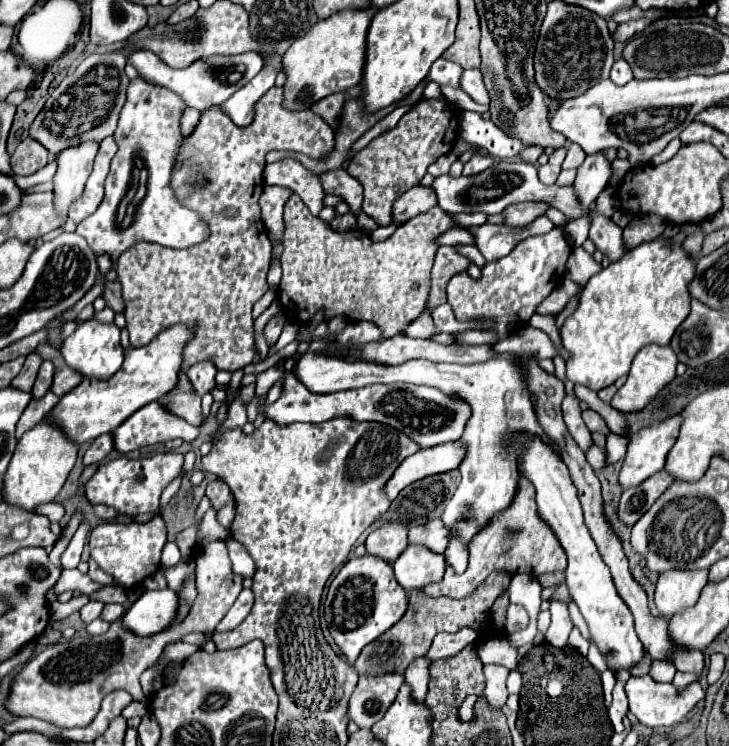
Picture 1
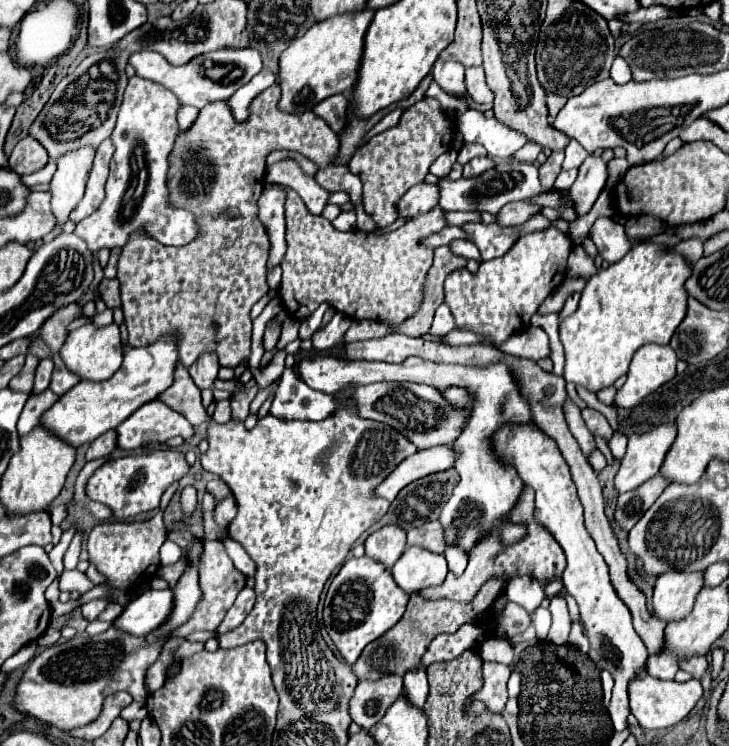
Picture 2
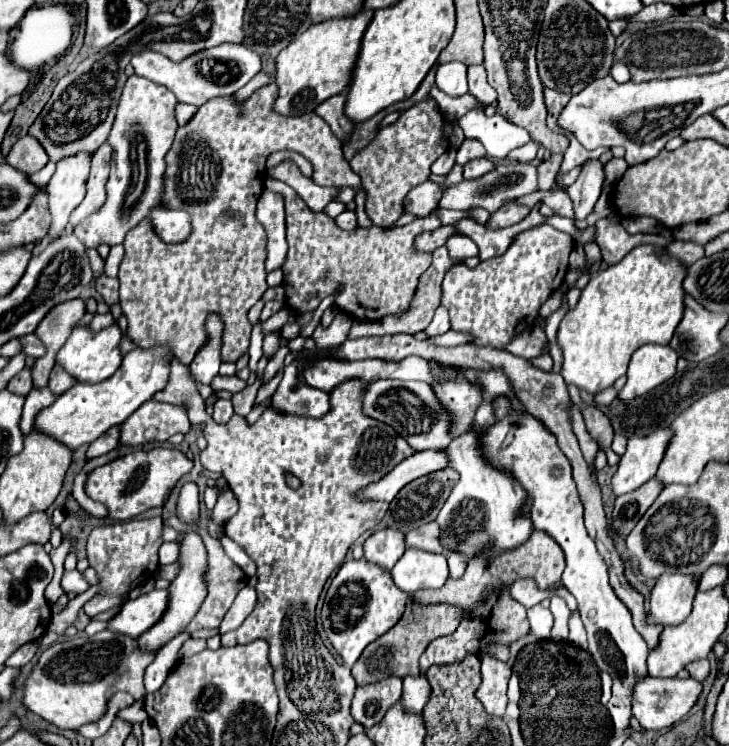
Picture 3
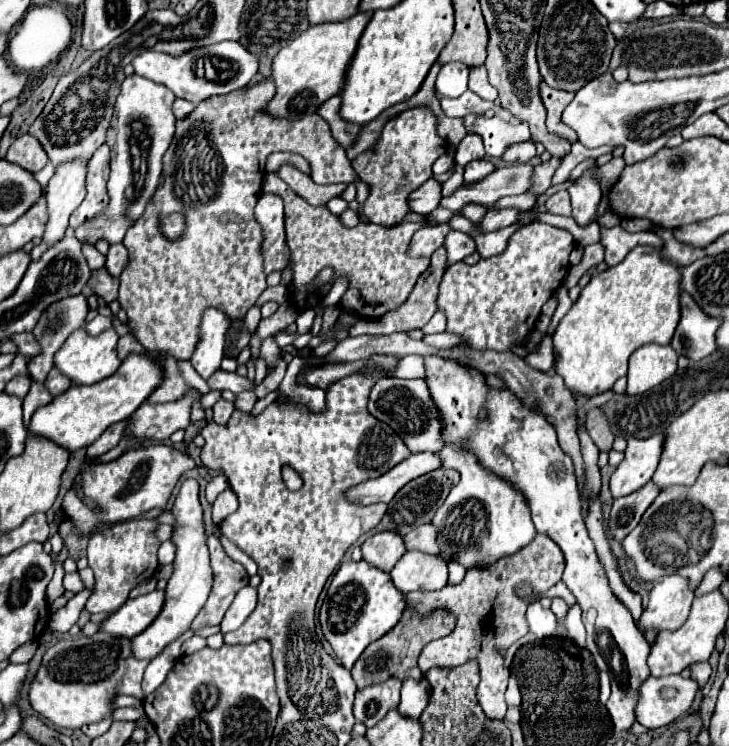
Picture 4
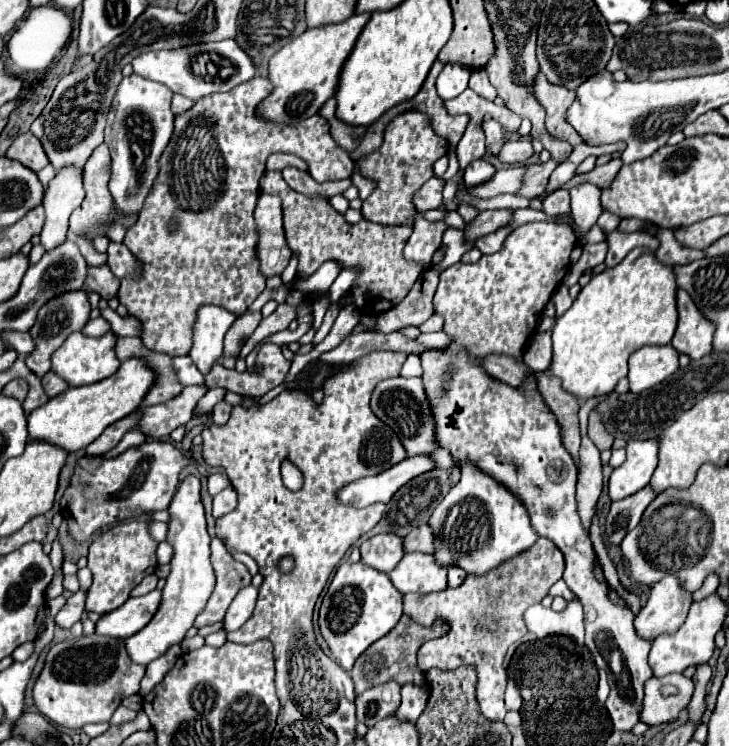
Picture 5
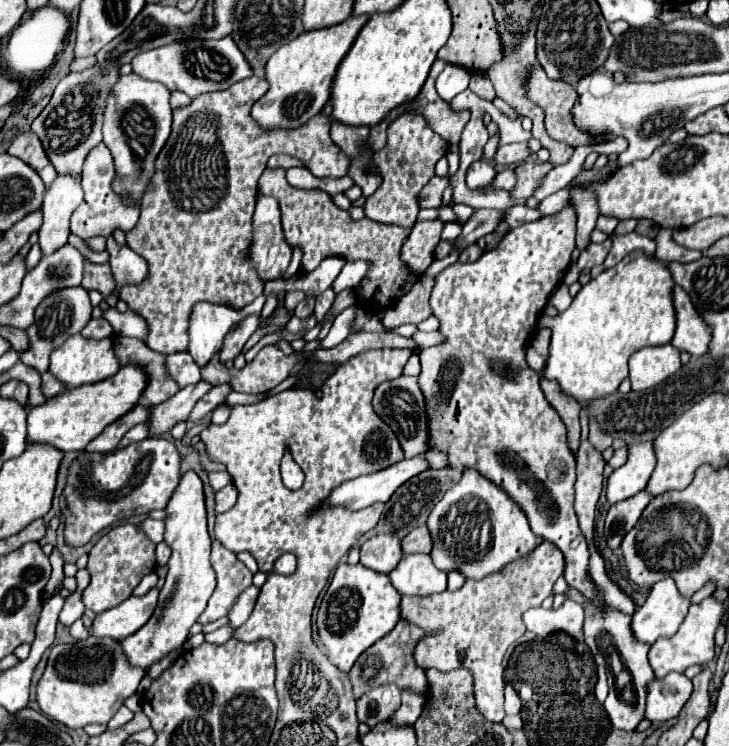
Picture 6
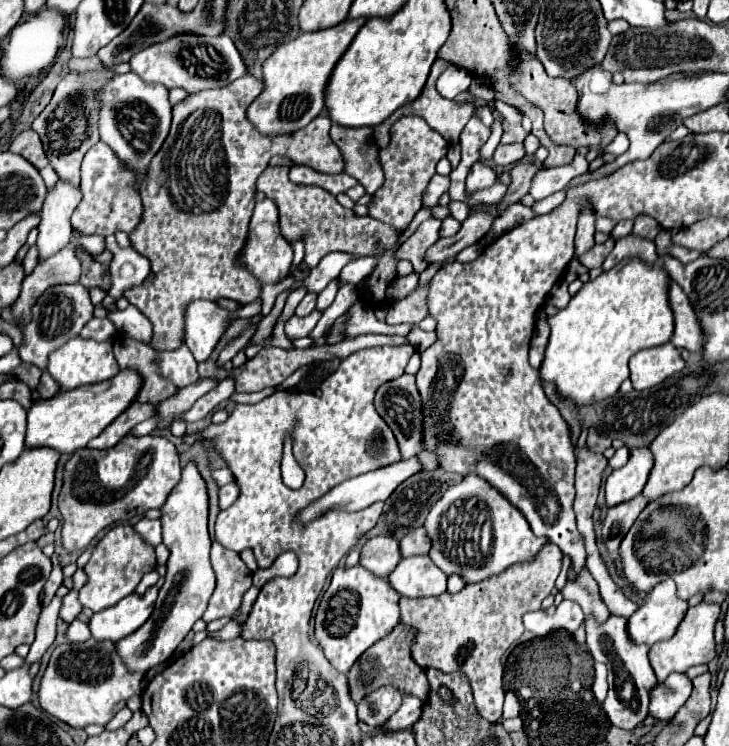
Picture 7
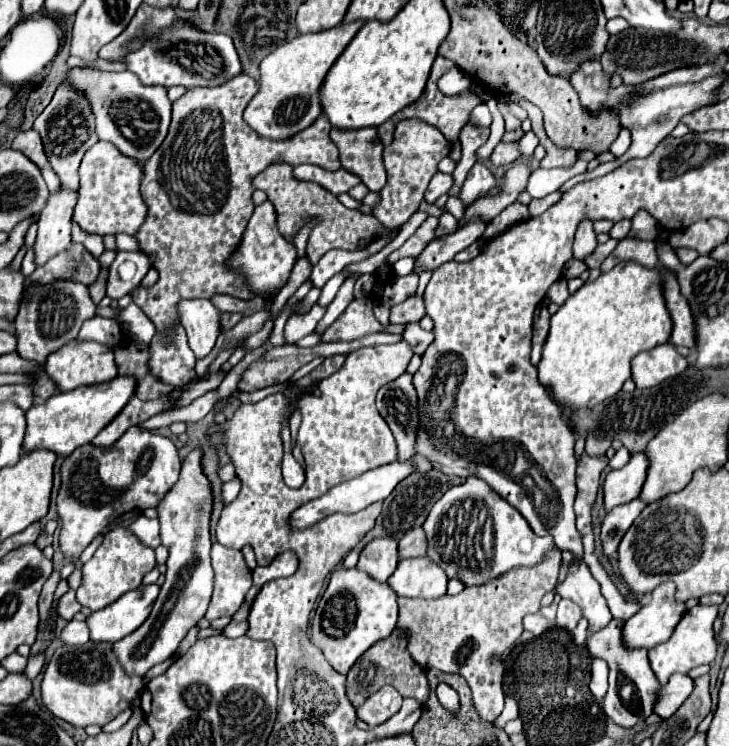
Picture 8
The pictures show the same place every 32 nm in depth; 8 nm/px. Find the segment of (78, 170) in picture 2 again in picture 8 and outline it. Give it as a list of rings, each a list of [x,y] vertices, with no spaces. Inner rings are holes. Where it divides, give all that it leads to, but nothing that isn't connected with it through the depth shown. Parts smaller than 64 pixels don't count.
[[[64,186],[58,194],[50,194],[48,204],[44,206],[44,210],[38,216],[38,236],[36,236],[36,244],[34,244],[34,262],[36,266],[44,266],[52,256],[64,252],[70,244],[70,218],[76,206],[76,192],[68,192]]]

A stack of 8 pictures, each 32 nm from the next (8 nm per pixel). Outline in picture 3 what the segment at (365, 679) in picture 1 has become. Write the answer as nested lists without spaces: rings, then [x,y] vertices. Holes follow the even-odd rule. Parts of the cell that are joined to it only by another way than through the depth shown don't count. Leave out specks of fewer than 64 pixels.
[[[382,680],[376,684],[360,686],[356,688],[352,700],[352,716],[364,728],[372,728],[396,702],[398,700],[392,700],[392,682]]]

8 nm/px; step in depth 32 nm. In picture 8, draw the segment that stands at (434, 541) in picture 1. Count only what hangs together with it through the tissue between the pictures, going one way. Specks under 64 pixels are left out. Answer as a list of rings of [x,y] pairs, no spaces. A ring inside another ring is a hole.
[[[408,530],[398,540],[398,554],[400,558],[414,558],[414,556],[426,556],[426,536],[424,530]]]

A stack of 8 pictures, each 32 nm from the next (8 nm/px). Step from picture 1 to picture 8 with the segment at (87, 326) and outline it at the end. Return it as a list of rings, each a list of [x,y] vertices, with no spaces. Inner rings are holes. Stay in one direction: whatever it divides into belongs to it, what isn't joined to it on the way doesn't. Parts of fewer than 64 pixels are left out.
[[[76,340],[62,346],[60,350],[52,352],[46,360],[44,370],[46,370],[48,378],[56,384],[58,392],[68,392],[68,390],[74,390],[78,386],[102,384],[102,382],[108,382],[108,380],[118,376],[118,370],[114,364],[114,354],[110,348],[104,348],[104,344],[96,344],[96,342],[76,344]]]

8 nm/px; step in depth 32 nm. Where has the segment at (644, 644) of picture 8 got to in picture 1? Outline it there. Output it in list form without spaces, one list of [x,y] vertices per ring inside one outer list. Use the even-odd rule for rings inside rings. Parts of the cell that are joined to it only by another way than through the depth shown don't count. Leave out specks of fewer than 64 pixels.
[[[708,570],[696,572],[662,572],[654,592],[654,604],[662,618],[670,620],[698,600],[702,588],[706,586]]]

